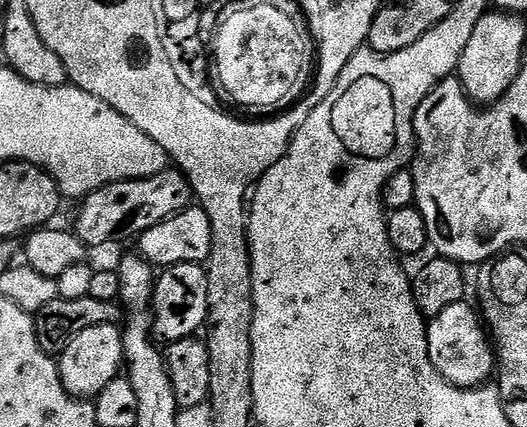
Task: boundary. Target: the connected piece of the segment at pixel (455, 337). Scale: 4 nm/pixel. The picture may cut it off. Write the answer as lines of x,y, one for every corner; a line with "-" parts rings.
457,302
447,304
435,313
436,316
426,324
426,360
436,373
448,384
459,388
475,385
493,375
494,349
489,333
471,303

